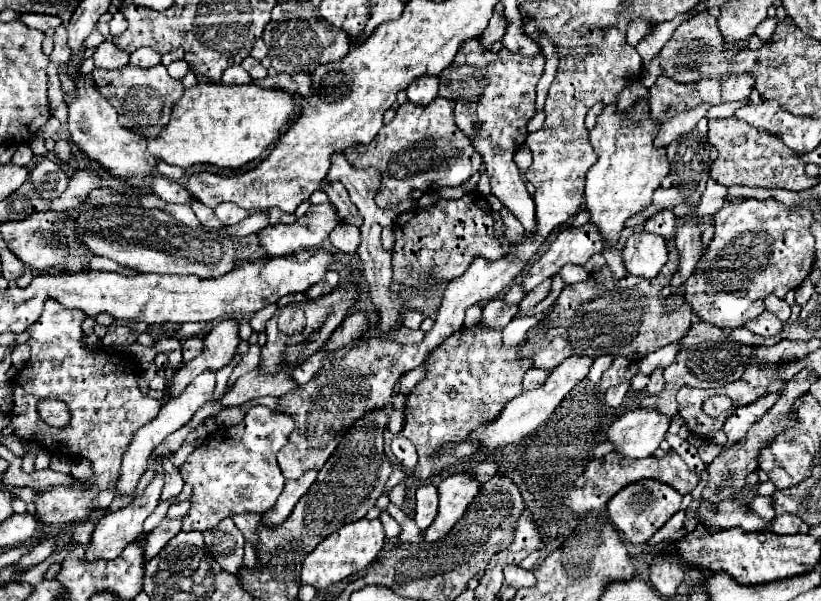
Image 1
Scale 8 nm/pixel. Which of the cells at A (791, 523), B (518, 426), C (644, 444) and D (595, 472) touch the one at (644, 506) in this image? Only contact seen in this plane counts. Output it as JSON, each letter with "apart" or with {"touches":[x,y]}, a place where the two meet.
{"A":"apart","B":"apart","C":"apart","D":{"touches":[644,479]}}

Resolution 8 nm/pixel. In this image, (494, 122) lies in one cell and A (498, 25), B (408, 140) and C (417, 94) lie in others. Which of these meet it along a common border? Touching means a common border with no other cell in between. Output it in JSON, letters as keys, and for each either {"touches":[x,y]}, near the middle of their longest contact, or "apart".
{"A":{"touches":[482,45]},"B":{"touches":[454,116]},"C":{"touches":[438,85]}}

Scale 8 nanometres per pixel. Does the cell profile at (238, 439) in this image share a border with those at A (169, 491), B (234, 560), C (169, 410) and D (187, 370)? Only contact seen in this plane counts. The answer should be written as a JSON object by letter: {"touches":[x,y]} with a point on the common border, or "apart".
{"A":{"touches":[181,475]},"B":{"touches":[217,524]},"C":"apart","D":"apart"}

